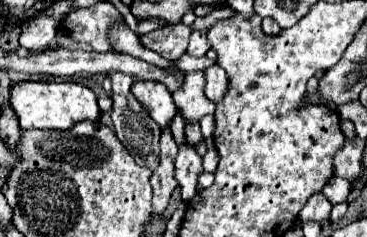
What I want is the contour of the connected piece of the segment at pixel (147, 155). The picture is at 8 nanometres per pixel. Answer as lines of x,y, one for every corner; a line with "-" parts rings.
109,71
109,79
113,83
113,111
111,111
111,119
113,119
113,125
115,125
115,133
119,137
119,141
127,147
127,151
131,153
131,157
147,167
147,169
155,169
157,163
159,163
159,131
161,127
147,115
147,111
139,105
139,101
135,101
135,97
131,93
131,86
134,83
132,76
115,73
115,71

